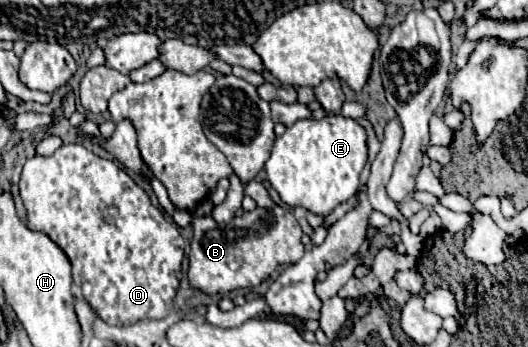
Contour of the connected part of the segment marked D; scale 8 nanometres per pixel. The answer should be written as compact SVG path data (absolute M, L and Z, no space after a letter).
M63 144L51 156L33 156L25 162L19 194L27 210L27 228L45 232L67 254L73 266L73 284L81 288L103 322L129 326L145 318L165 318L171 312L181 280L185 242L119 164L99 158L83 144Z

